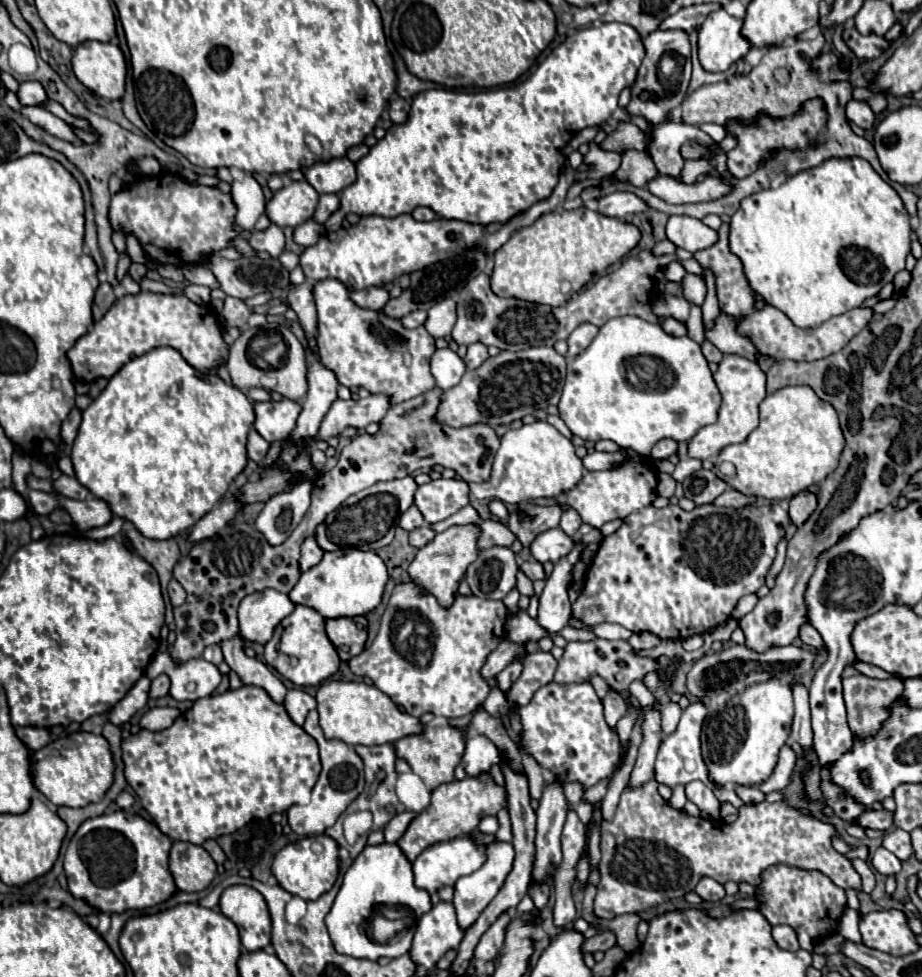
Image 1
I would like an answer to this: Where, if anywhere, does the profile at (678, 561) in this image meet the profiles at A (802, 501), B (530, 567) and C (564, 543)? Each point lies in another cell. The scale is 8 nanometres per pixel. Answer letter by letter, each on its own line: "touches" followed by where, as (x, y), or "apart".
A: touches (788, 514)
B: apart
C: apart

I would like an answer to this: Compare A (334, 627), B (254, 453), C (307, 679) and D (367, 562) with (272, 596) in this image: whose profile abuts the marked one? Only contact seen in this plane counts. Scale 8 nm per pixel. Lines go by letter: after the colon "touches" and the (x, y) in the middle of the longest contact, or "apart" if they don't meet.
A: apart
B: apart
C: touches (278, 624)
D: touches (291, 599)

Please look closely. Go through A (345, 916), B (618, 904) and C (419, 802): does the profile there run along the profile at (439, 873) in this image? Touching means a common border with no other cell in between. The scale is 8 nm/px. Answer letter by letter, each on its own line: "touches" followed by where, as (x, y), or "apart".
A: touches (414, 882)
B: apart
C: apart

